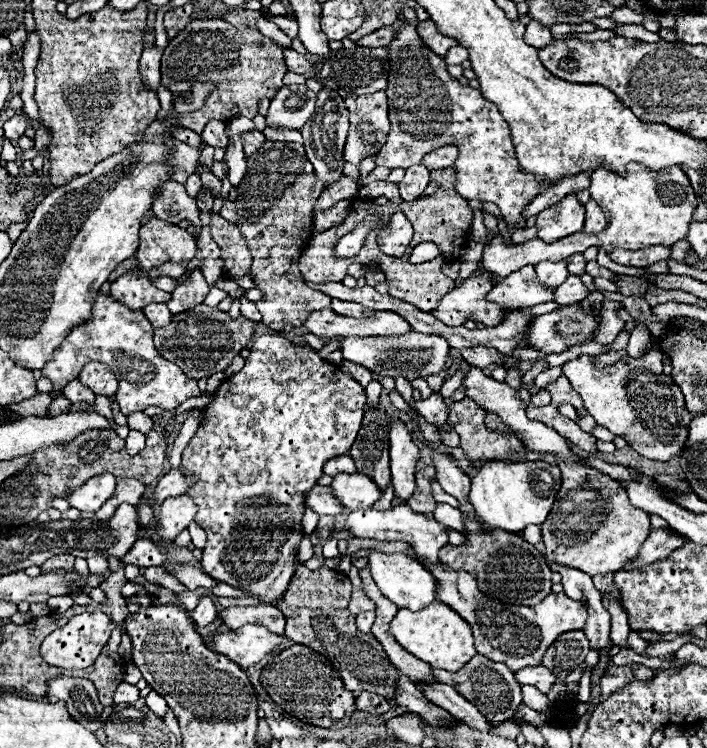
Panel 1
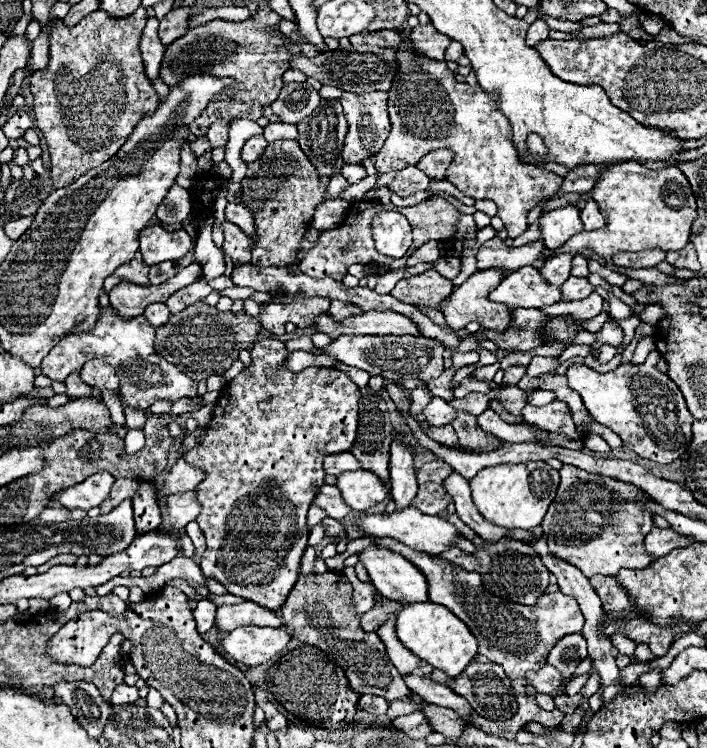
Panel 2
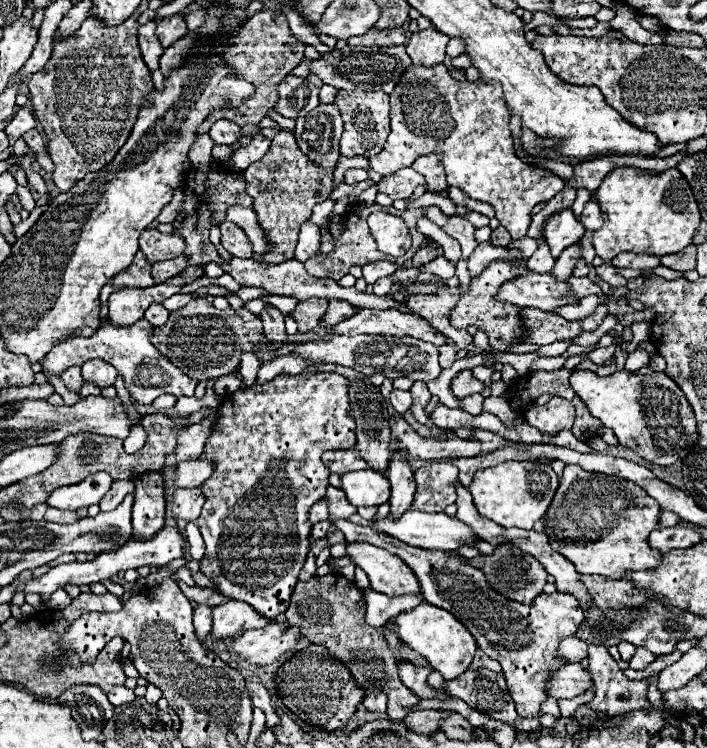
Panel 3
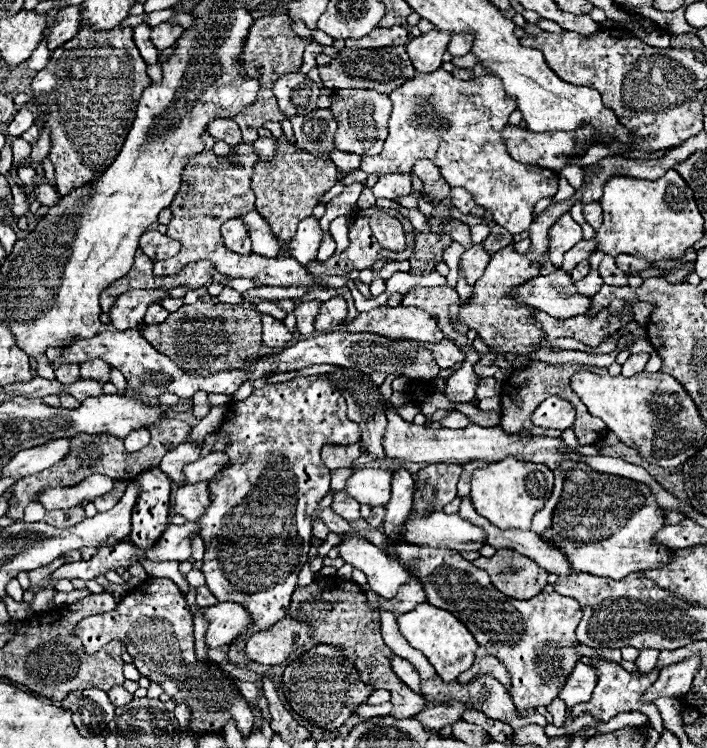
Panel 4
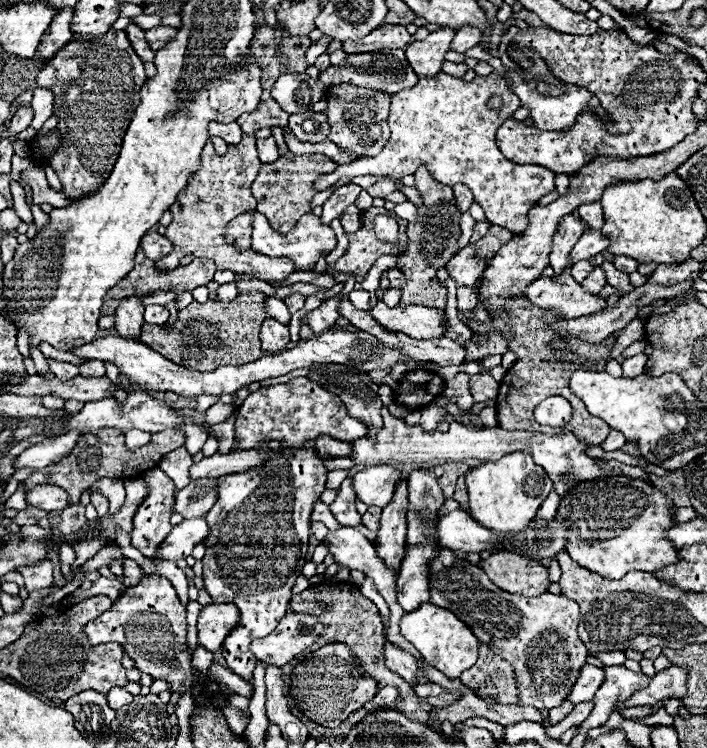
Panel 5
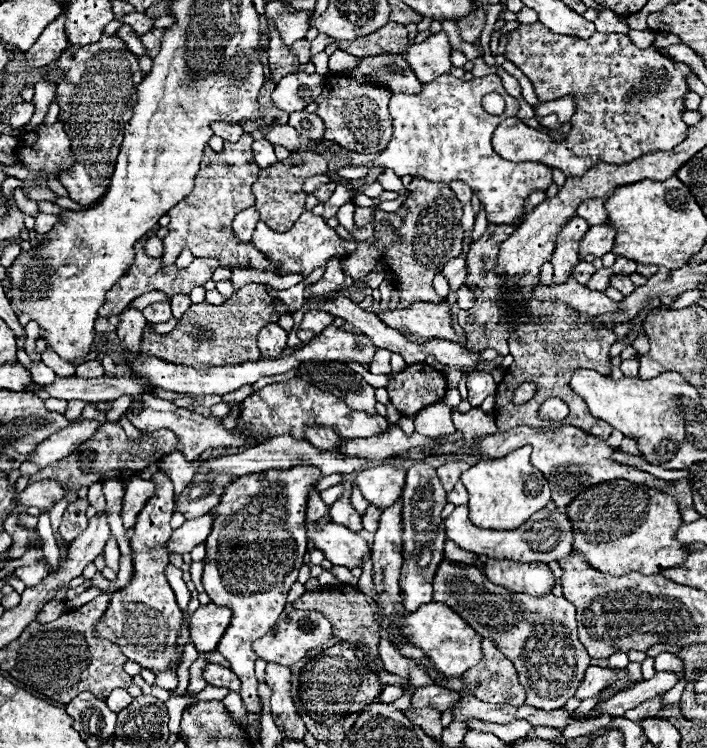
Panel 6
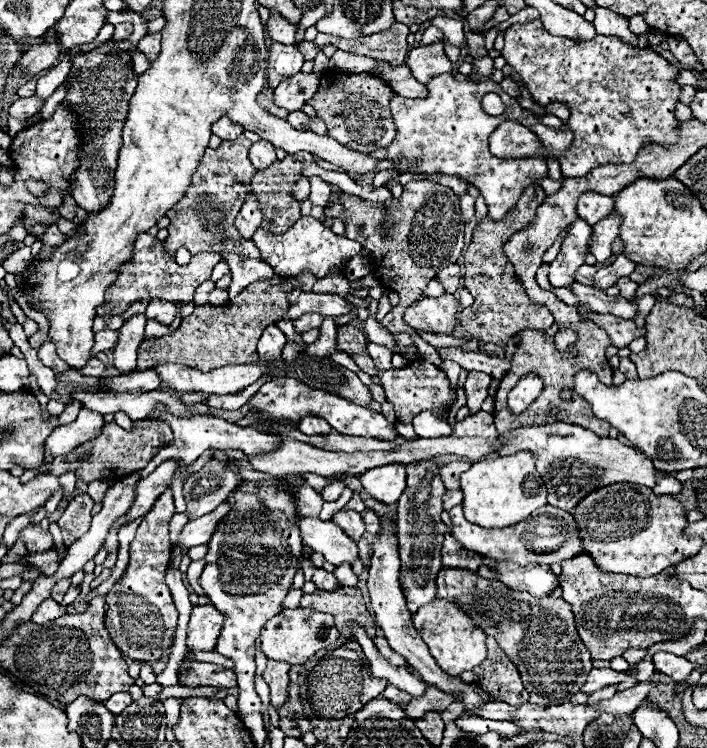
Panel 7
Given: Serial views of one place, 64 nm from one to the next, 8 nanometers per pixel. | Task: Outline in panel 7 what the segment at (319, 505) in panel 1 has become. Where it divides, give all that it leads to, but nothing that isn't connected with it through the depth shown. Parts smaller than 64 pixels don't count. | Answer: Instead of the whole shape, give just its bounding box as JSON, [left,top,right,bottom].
[332,510,366,540]

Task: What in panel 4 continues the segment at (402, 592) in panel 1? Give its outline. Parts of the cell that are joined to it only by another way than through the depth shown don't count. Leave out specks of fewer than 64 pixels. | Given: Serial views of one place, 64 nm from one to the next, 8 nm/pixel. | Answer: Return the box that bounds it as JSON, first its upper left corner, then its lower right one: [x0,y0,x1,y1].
[334,534,408,600]

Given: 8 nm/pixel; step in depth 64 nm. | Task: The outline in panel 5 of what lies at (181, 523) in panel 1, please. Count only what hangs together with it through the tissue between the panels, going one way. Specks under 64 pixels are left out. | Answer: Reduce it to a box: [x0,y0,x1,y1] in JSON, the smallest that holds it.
[174,478,218,518]

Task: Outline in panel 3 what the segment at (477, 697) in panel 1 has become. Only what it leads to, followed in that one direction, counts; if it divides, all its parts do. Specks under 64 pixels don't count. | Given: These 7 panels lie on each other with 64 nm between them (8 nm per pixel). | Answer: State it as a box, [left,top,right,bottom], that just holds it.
[428,670,540,732]

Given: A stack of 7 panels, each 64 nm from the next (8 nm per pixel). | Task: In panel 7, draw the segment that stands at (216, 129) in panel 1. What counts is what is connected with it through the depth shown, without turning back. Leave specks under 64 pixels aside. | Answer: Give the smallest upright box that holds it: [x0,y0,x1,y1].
[212,116,244,140]

